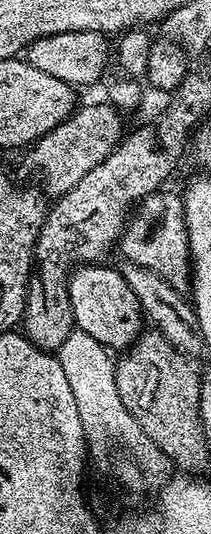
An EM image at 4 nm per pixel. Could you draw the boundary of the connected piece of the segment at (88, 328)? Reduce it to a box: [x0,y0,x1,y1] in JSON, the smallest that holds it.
[68,263,145,351]

